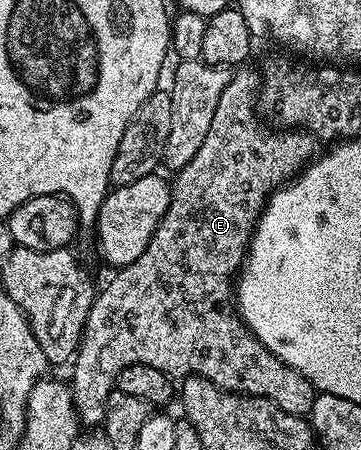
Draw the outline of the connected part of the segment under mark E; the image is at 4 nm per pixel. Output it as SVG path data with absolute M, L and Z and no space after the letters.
M237 66L231 72L226 89L222 89L222 97L218 97L218 109L214 109L214 121L210 121L210 129L202 141L202 149L198 149L198 153L194 153L194 157L190 157L190 161L186 161L186 165L175 172L176 180L173 178L170 183L172 189L170 205L166 209L158 229L154 229L154 237L150 237L146 249L142 249L142 257L138 257L138 261L134 261L130 265L119 268L113 274L116 276L104 288L101 286L96 298L92 300L92 308L86 317L84 336L81 337L80 347L70 363L70 368L72 367L70 386L73 405L76 406L77 417L81 424L92 423L88 425L96 425L101 422L104 402L107 401L108 395L115 388L118 373L122 373L122 369L126 369L126 365L138 365L139 363L154 365L154 369L162 369L162 373L166 373L170 377L200 375L206 381L213 383L215 387L222 388L223 391L235 391L237 395L257 395L263 399L274 401L274 405L278 405L278 409L291 415L311 416L312 406L318 394L316 387L306 377L302 377L302 373L290 369L290 365L286 365L278 357L274 357L274 353L270 353L270 349L266 349L266 345L262 345L262 341L258 341L258 337L254 337L252 330L240 320L240 312L237 311L234 302L234 280L244 262L244 256L248 253L248 243L252 240L252 230L256 228L256 223L259 221L261 213L264 212L264 205L267 203L269 195L277 187L283 187L288 180L295 179L308 166L310 160L317 154L318 140L316 136L311 135L306 130L277 129L265 122L258 110L258 92L262 75L257 68L255 71L254 68L248 66Z

